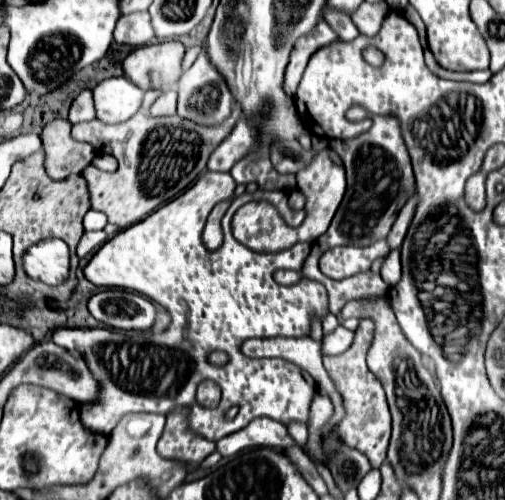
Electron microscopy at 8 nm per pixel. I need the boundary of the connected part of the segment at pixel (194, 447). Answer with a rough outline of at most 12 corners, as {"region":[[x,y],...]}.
{"region":[[185,412],[167,416],[157,452],[191,470],[215,452],[193,434]]}

